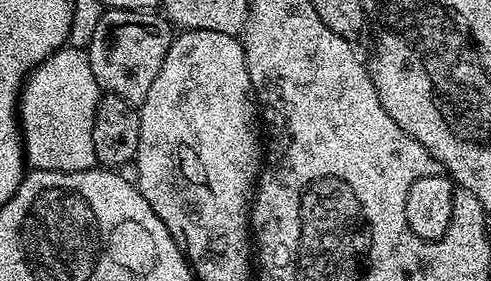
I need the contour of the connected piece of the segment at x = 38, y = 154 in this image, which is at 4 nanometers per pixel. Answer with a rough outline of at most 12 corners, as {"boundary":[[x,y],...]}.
{"boundary":[[64,46],[23,81],[17,115],[32,169],[96,167],[101,89]]}

